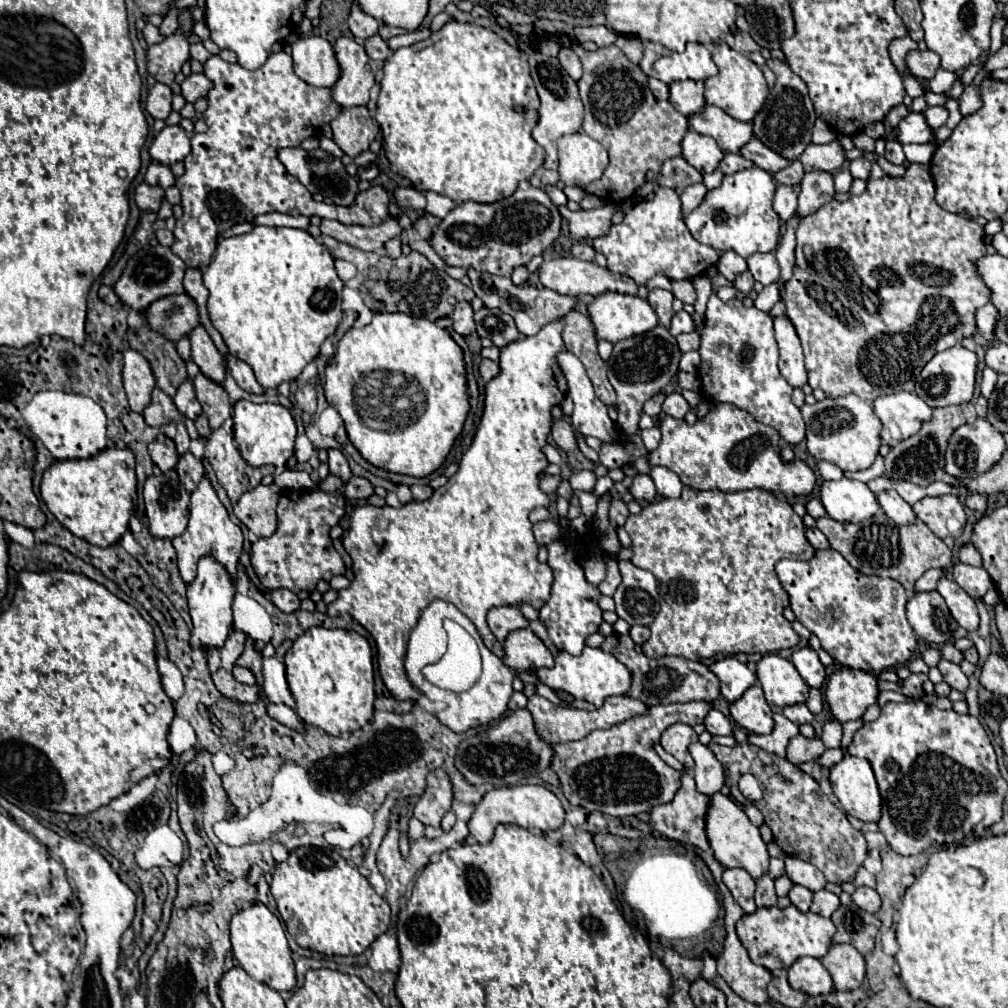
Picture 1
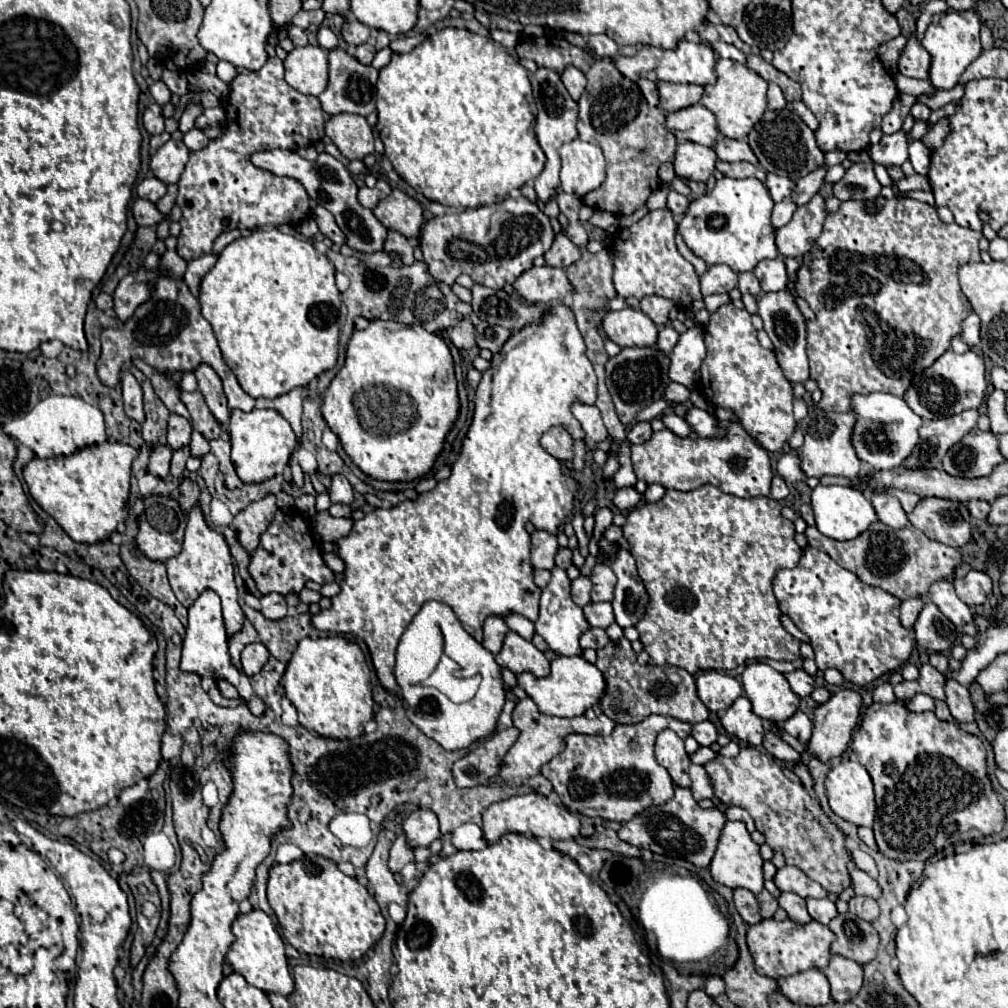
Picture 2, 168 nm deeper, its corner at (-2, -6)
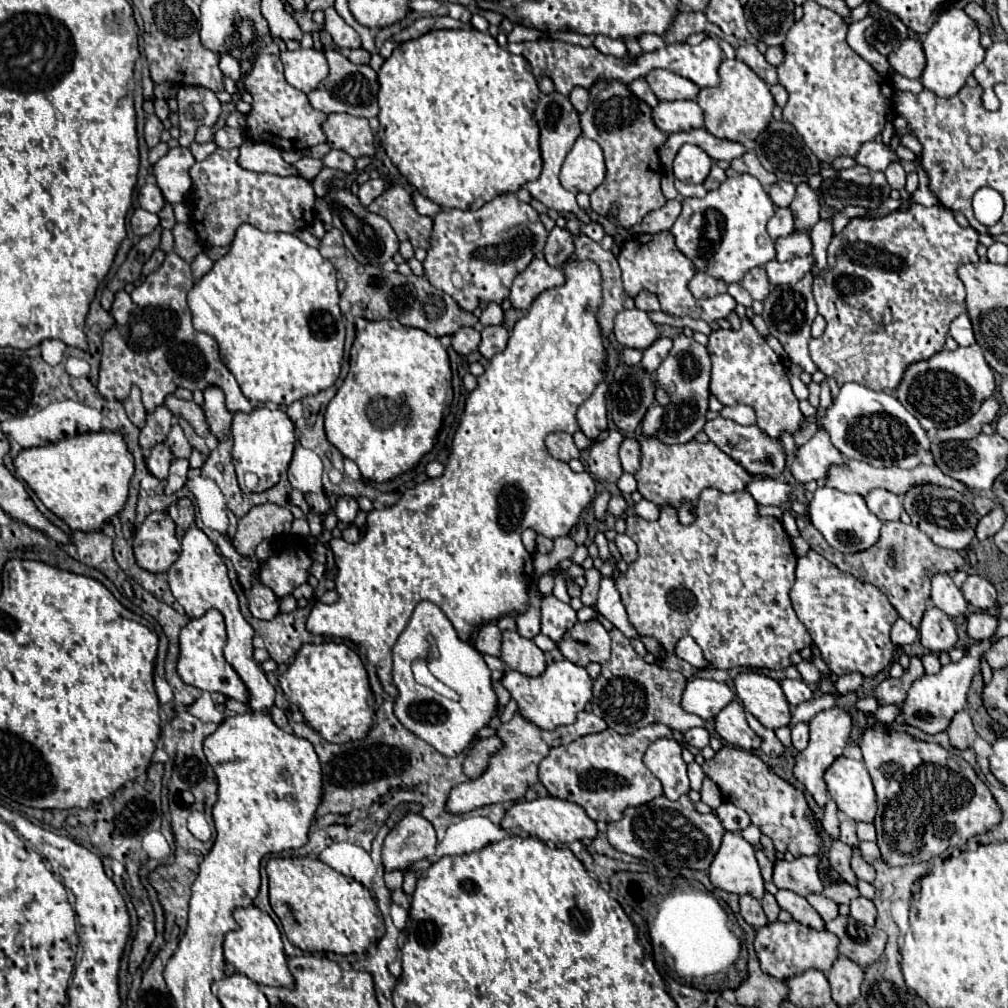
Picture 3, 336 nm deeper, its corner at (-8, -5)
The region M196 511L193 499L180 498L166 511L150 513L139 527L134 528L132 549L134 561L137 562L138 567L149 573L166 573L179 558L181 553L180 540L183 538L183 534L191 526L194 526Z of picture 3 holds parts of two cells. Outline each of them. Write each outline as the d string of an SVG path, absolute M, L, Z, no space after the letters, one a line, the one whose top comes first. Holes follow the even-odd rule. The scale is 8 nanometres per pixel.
M180 498L166 509L166 513L175 522L175 533L180 540L183 538L183 534L194 526L196 511L193 499L190 498Z
M166 511L150 513L134 528L132 537L134 561L149 573L166 573L181 553L175 522Z

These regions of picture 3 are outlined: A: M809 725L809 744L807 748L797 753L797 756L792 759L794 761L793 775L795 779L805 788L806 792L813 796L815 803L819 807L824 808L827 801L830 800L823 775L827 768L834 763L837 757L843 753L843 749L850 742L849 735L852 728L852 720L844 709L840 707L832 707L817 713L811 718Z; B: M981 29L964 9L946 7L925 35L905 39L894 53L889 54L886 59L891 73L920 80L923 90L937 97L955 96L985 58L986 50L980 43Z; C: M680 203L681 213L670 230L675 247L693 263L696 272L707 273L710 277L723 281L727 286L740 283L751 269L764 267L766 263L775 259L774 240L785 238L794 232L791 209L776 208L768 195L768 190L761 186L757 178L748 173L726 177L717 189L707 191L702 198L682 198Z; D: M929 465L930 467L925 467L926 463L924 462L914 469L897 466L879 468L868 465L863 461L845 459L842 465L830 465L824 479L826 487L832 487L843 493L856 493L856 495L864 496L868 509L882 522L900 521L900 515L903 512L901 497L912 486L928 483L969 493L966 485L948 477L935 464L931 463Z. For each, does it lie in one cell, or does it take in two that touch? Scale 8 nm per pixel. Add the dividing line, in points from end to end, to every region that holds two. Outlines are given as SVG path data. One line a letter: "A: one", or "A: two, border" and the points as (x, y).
A: one
B: two, border (921, 37), (925, 62), (920, 73), (920, 79)
C: two, border (775, 207), (765, 226), (766, 232), (774, 239)
D: two, border (864, 496), (873, 488), (880, 487), (886, 488), (900, 497)

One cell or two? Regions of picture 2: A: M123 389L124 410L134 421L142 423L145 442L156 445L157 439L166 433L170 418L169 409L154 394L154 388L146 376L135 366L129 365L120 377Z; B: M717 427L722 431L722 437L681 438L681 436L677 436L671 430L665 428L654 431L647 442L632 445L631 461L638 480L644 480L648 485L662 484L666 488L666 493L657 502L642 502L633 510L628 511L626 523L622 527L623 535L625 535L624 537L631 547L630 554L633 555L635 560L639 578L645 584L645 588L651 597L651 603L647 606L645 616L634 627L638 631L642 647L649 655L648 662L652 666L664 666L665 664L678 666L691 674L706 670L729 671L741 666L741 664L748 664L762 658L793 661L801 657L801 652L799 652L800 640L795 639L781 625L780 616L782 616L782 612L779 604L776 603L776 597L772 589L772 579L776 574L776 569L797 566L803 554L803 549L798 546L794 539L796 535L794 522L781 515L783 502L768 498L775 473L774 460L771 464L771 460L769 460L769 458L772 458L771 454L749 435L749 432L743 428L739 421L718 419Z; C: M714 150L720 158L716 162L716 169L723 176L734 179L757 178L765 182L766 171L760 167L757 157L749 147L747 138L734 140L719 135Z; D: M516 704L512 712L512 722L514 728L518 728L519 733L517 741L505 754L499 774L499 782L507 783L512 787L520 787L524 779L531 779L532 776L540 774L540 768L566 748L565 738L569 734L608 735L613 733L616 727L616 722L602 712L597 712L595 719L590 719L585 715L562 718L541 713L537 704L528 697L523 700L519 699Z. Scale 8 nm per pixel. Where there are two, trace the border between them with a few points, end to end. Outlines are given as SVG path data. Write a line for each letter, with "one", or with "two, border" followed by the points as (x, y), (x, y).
A: two, border (125, 369), (134, 376), (142, 389), (145, 417), (141, 422)
B: two, border (666, 490), (673, 488), (688, 491), (710, 483), (725, 493), (739, 497), (768, 496)
C: two, border (720, 160), (731, 162), (744, 160), (758, 165)
D: one

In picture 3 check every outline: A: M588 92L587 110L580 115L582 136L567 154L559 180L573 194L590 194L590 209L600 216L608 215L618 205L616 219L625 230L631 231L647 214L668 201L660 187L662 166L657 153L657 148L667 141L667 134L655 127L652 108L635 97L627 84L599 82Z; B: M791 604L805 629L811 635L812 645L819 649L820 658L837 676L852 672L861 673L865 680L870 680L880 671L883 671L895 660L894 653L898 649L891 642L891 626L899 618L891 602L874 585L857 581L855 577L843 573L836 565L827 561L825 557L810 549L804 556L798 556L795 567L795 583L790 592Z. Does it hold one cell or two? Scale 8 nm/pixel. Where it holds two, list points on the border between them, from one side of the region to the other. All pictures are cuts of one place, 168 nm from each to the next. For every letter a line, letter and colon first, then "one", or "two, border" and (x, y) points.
A: two, border (581, 136), (591, 138), (602, 150), (604, 159), (604, 178), (589, 193)
B: one

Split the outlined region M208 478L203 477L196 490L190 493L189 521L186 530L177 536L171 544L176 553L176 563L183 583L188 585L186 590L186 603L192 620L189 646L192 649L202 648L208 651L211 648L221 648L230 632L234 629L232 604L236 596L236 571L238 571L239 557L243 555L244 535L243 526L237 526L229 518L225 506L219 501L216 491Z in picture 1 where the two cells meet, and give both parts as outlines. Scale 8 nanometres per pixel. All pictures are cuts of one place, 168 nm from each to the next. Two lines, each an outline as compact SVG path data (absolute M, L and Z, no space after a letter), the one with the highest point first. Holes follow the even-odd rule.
M203 477L196 490L190 493L189 521L186 530L181 536L177 536L171 544L176 553L176 563L183 583L191 584L198 571L199 559L204 556L212 556L219 564L227 569L231 579L236 581L239 557L243 555L244 535L243 526L237 526L229 518L225 506L219 501L216 491L211 486L208 478Z
M212 556L199 559L198 571L193 582L186 590L186 603L192 620L189 646L192 649L202 648L208 651L211 648L221 648L230 632L234 629L232 604L236 596L236 583L228 575L227 569L219 564Z

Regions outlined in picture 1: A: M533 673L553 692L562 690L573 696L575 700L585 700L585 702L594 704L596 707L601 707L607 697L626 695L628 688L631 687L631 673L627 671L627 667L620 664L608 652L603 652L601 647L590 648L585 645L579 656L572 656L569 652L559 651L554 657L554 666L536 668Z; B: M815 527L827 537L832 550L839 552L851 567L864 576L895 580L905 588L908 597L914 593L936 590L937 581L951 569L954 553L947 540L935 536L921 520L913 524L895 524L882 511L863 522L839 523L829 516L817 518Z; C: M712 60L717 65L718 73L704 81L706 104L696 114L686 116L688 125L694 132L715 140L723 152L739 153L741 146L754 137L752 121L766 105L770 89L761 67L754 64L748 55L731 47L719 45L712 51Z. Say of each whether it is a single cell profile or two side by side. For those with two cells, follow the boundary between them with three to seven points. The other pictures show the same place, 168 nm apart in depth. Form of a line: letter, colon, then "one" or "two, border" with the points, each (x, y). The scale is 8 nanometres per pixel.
A: one
B: two, border (944, 571), (936, 567), (927, 569), (914, 582), (914, 592)
C: two, border (706, 104), (710, 103), (720, 107), (732, 117), (751, 123)

